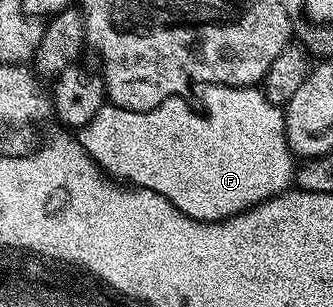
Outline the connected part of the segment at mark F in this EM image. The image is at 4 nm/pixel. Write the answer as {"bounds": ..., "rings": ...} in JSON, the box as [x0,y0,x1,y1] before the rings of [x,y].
{"bounds":[77,85,296,221],"rings":[[[207,85],[205,86],[204,93],[206,93],[206,117],[202,113],[197,113],[186,102],[187,98],[185,96],[164,99],[164,103],[160,103],[148,111],[132,111],[113,103],[106,103],[102,106],[102,109],[96,112],[96,115],[92,116],[91,121],[86,126],[77,130],[77,141],[91,159],[97,161],[99,166],[111,178],[117,179],[122,183],[129,183],[131,186],[139,189],[151,189],[160,195],[164,195],[176,208],[189,213],[190,217],[197,221],[223,221],[226,217],[234,217],[237,213],[243,213],[245,209],[252,208],[253,205],[259,205],[262,201],[267,201],[269,197],[274,197],[277,193],[287,192],[296,181],[296,158],[288,147],[286,115],[283,106],[273,105],[261,88],[258,87]]]}

